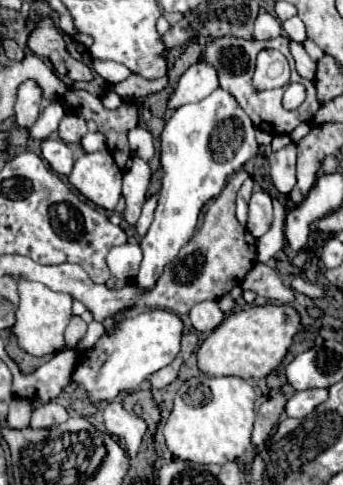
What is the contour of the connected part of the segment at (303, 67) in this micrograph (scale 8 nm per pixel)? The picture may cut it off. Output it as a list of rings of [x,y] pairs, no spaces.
[[[291,42],[291,54],[295,58],[295,64],[297,64],[297,72],[301,78],[313,78],[315,76],[315,70],[317,70],[317,64],[309,58],[309,54],[305,52],[303,44],[297,44],[297,42]]]

